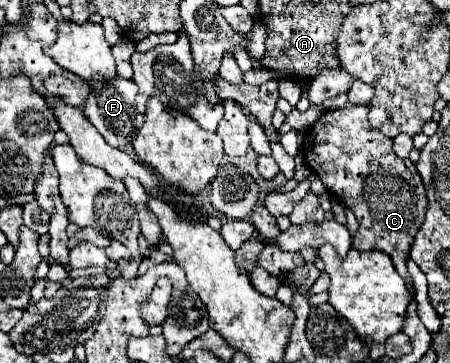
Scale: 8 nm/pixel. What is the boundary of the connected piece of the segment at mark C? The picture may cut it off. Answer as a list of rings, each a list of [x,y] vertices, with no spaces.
[[[347,102],[343,108],[325,112],[305,130],[303,152],[309,168],[321,178],[327,192],[337,196],[357,218],[359,230],[353,238],[355,250],[379,250],[391,256],[393,266],[405,282],[411,280],[405,260],[411,242],[425,218],[427,198],[415,164],[409,158],[399,158],[391,150],[391,140],[371,128],[367,104]]]

